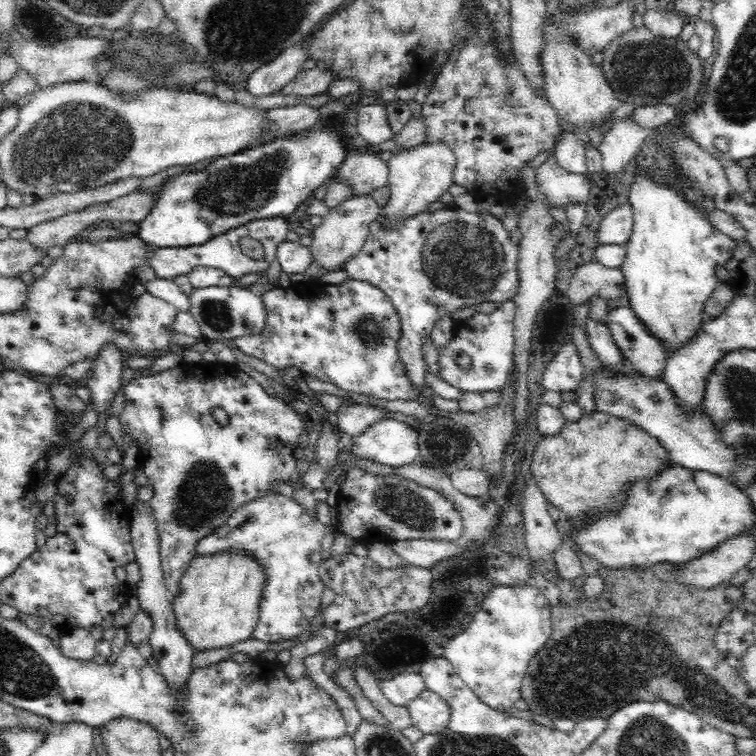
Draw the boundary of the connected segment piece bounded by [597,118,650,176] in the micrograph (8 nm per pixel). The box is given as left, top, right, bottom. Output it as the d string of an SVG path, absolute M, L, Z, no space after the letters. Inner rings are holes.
M617 120L605 132L601 144L597 147L601 153L602 171L608 176L620 176L630 160L634 158L642 141L650 134L648 130L638 128L631 120Z

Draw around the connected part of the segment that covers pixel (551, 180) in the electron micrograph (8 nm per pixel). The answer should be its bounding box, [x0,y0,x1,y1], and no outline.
[535,154,590,211]

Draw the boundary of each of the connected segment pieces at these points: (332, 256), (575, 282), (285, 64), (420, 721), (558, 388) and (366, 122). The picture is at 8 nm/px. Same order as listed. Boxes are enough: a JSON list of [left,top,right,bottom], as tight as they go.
[[309,196,380,272],[568,263,625,306],[246,42,308,98],[407,689,450,734],[542,338,583,392],[356,100,393,149]]

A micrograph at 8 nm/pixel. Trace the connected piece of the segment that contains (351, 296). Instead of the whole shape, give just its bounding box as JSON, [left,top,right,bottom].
[234,278,424,402]

